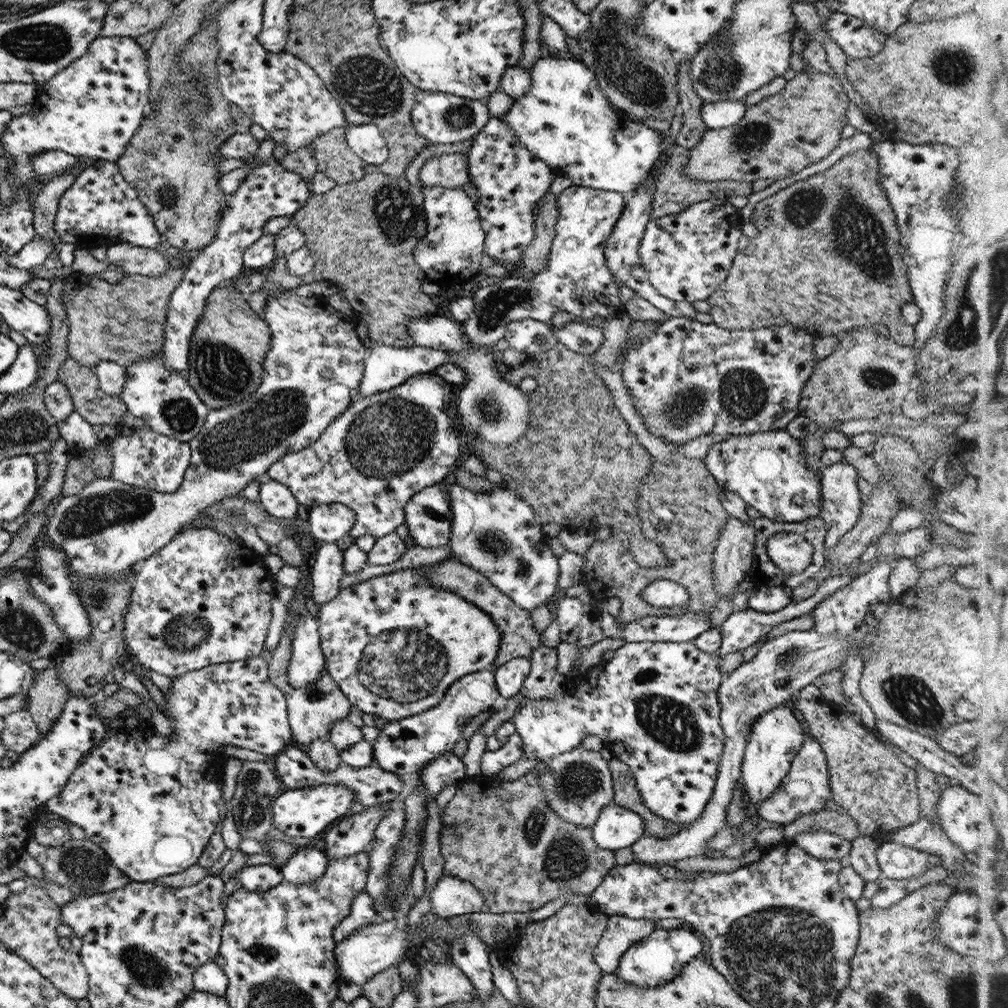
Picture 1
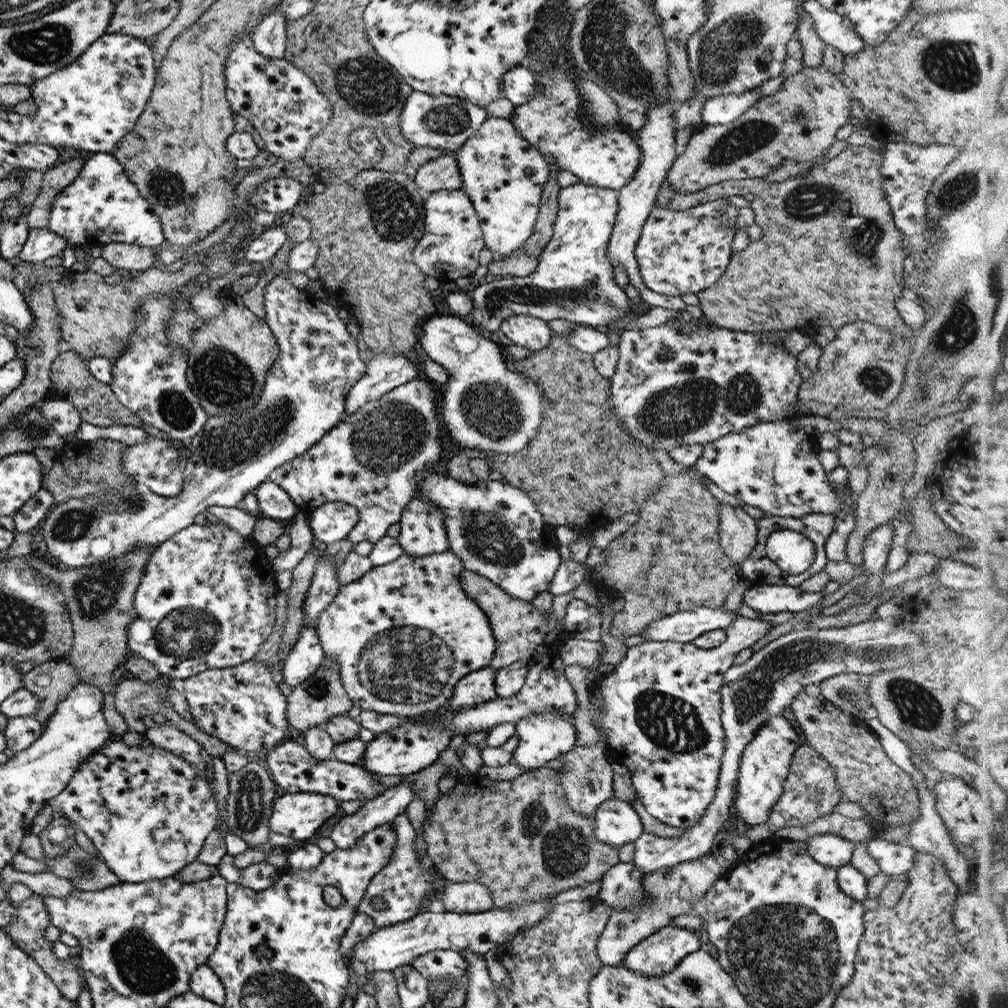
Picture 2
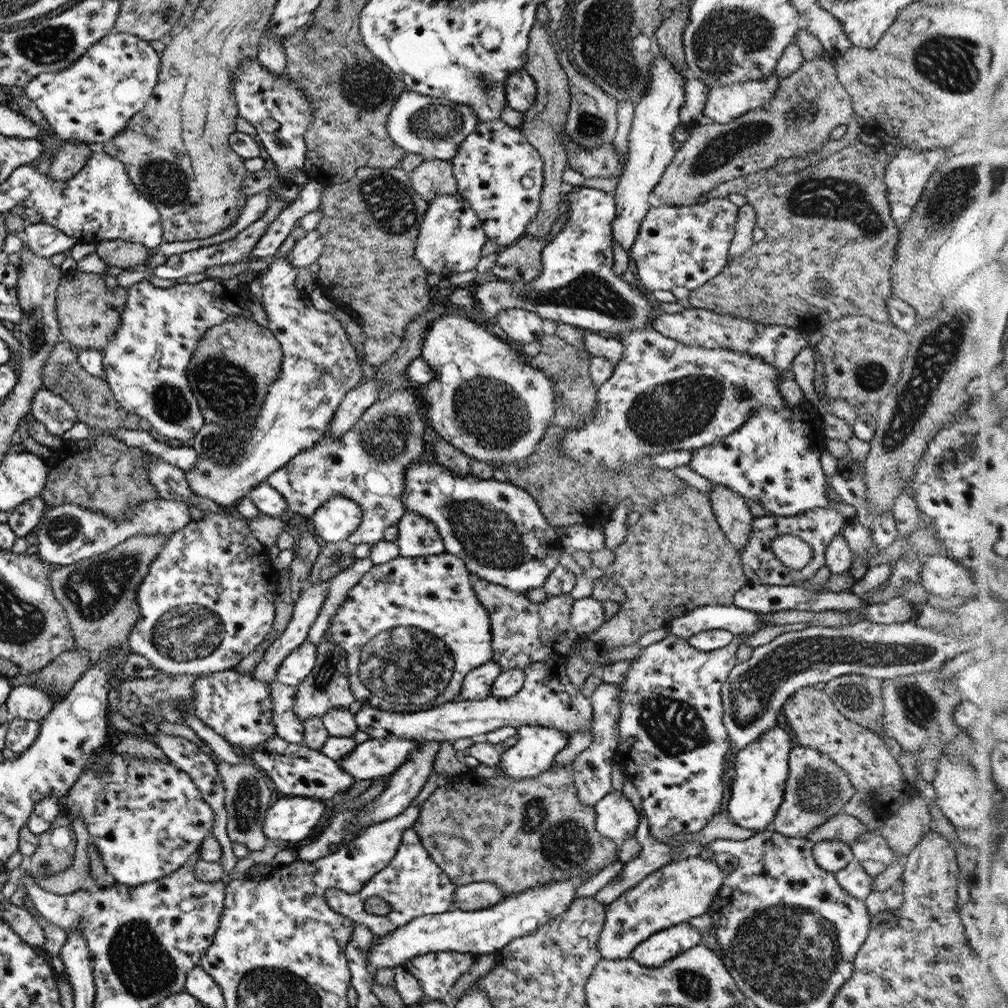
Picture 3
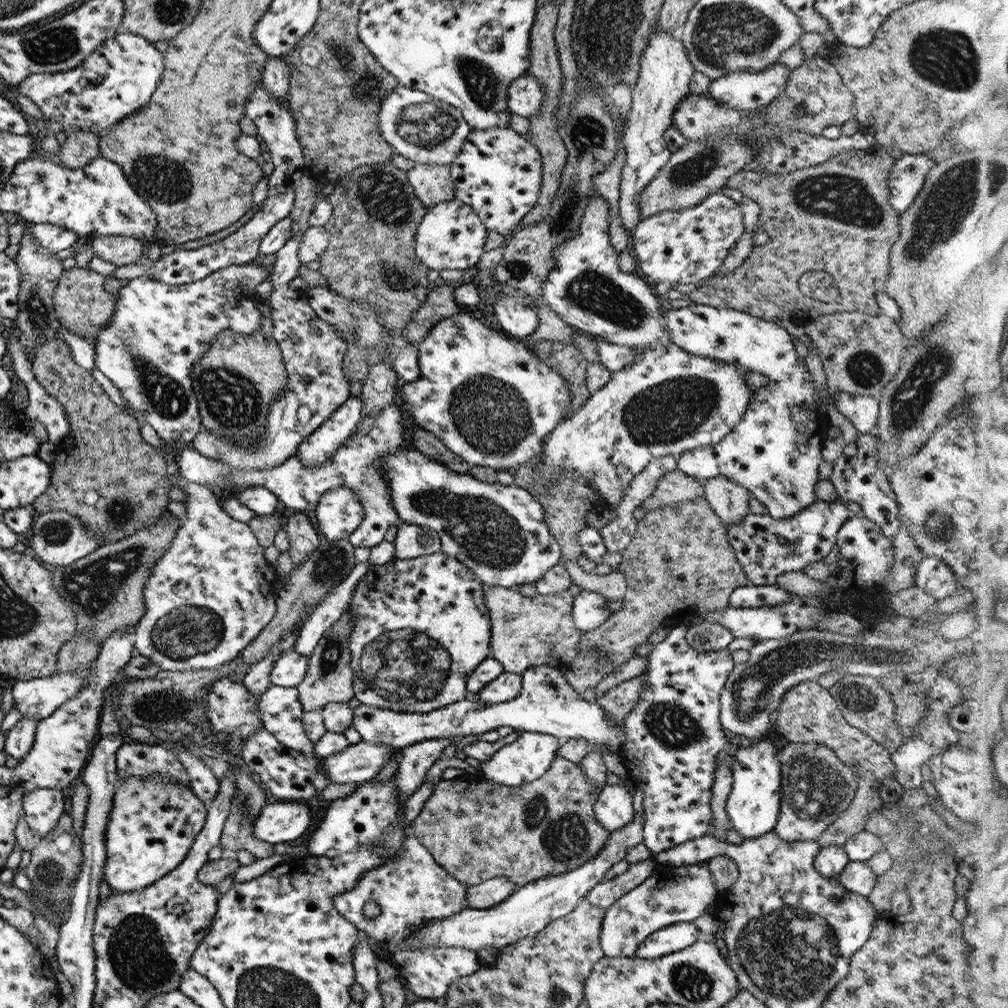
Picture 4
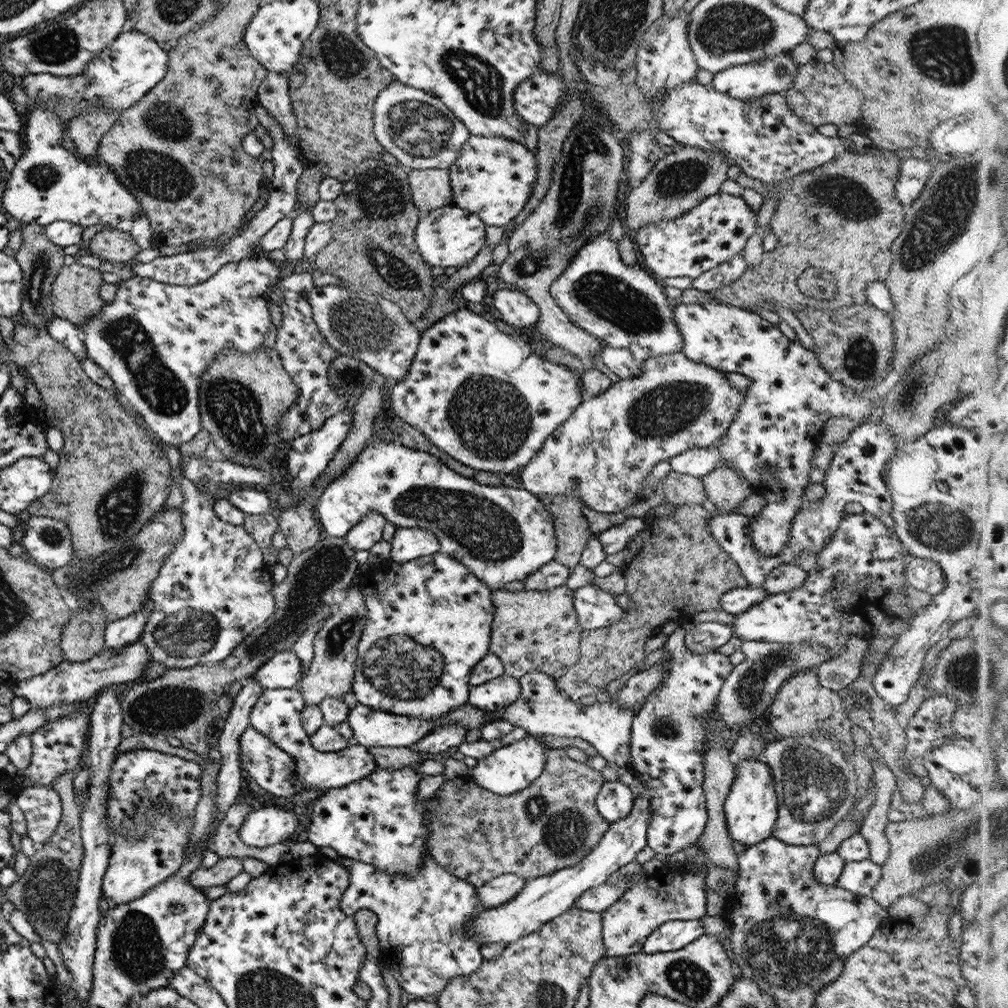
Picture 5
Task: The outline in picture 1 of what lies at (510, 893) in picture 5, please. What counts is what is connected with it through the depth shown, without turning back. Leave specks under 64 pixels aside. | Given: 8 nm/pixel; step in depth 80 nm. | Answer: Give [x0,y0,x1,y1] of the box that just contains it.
[430,874,485,918]

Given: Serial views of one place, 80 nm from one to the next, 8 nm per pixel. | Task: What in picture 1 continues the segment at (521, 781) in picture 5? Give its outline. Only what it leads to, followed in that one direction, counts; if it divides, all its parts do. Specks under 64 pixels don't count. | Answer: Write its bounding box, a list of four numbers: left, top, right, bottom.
[511,575,857,824]

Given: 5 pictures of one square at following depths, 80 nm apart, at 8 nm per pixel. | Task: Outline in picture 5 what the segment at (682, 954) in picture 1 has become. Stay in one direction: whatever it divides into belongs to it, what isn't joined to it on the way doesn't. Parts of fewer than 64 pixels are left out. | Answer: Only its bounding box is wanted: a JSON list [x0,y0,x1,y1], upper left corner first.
[641,920,701,954]

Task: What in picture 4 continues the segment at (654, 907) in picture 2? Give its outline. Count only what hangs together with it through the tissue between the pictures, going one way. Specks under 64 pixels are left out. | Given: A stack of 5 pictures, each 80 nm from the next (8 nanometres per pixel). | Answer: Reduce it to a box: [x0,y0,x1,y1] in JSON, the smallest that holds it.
[598,862,718,957]

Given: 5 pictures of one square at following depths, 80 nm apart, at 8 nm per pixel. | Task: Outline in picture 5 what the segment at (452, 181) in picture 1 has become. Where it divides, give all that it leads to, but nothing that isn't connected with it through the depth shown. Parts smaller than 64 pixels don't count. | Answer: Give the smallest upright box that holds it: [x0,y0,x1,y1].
[406,169,452,215]

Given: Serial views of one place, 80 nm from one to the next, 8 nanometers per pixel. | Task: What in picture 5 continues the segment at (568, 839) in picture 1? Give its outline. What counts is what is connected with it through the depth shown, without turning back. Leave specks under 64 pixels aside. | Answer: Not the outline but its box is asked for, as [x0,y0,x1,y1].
[426,748,608,886]

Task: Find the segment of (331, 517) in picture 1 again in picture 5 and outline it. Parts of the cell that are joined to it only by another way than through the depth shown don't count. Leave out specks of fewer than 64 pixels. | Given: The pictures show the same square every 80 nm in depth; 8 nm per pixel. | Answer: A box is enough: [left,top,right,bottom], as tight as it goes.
[313,441,556,590]

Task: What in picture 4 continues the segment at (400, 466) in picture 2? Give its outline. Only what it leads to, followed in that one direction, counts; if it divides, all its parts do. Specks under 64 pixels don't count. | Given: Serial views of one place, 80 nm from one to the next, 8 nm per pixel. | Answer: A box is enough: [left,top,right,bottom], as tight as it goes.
[231,399,409,549]

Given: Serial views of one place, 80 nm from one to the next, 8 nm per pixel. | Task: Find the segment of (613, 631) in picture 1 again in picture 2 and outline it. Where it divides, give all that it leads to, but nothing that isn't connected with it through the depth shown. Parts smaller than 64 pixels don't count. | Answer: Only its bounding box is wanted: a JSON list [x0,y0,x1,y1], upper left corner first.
[637,607,736,643]

